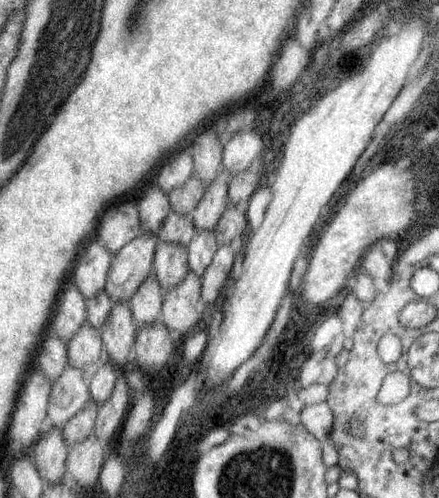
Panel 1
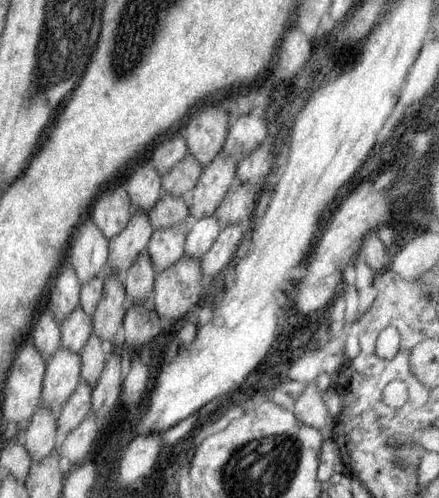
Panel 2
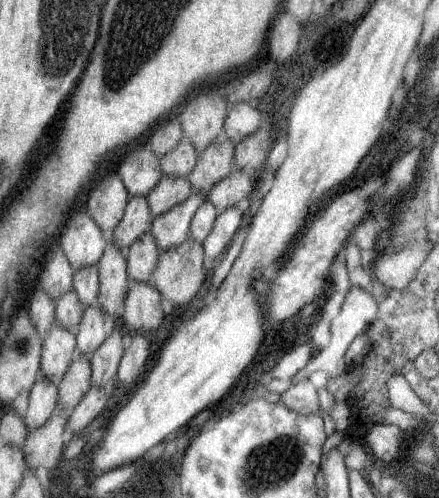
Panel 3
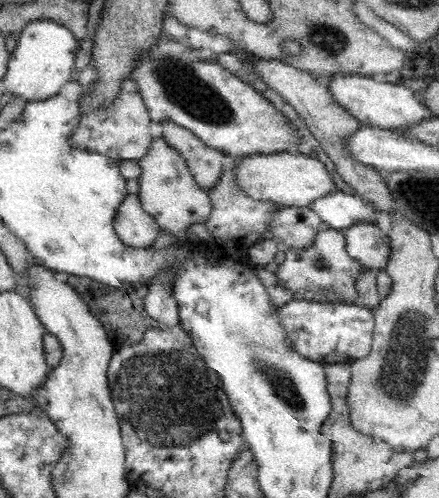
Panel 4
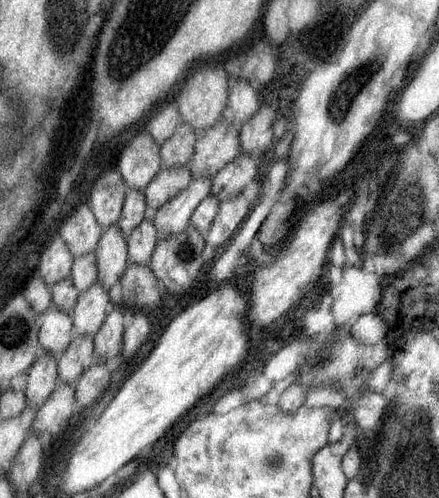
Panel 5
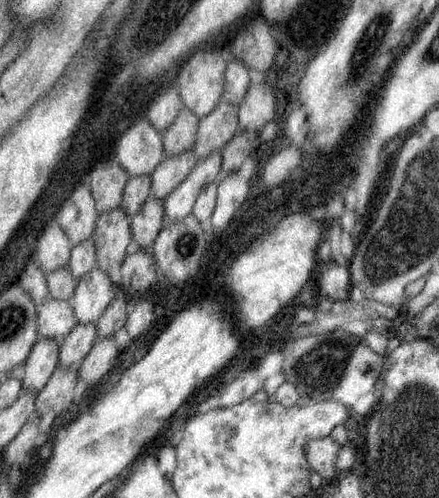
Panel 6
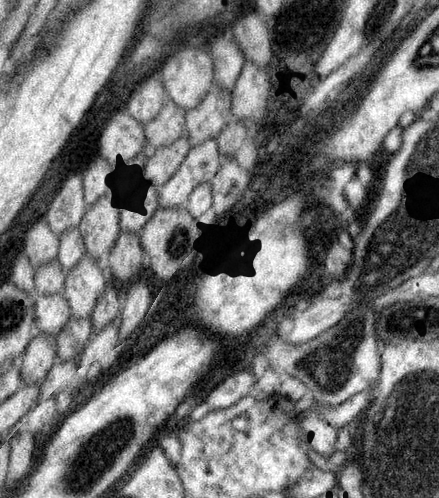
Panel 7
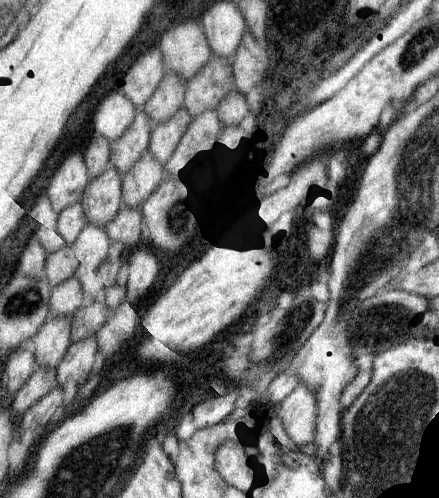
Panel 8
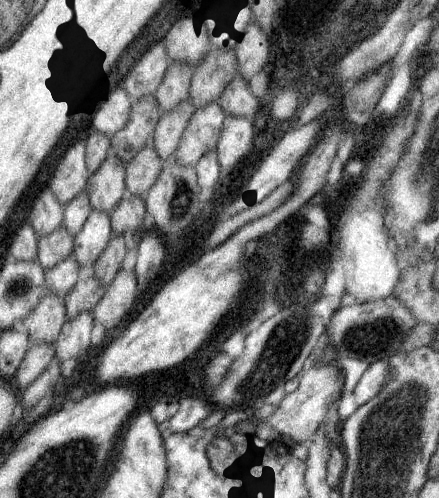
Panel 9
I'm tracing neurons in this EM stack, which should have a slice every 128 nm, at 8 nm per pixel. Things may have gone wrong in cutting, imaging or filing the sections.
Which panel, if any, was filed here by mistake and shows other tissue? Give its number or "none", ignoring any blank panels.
4

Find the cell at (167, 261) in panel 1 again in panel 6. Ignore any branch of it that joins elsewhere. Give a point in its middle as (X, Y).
(180, 203)

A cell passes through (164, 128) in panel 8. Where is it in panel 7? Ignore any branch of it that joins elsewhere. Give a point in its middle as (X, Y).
(162, 165)

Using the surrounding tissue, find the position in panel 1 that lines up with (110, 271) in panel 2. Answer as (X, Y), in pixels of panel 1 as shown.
(112, 272)

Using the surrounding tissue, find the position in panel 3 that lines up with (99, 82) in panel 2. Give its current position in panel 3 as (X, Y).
(99, 81)

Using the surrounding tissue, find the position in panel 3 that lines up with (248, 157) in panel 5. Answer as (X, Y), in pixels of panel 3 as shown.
(244, 157)

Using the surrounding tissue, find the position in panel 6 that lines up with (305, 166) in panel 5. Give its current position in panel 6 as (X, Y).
(299, 164)

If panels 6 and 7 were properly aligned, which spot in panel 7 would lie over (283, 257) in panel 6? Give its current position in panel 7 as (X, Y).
(291, 254)

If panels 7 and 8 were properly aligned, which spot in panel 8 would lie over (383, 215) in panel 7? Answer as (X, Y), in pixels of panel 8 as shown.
(370, 215)

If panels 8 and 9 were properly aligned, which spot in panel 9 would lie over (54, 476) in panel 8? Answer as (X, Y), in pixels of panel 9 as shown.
(48, 470)

